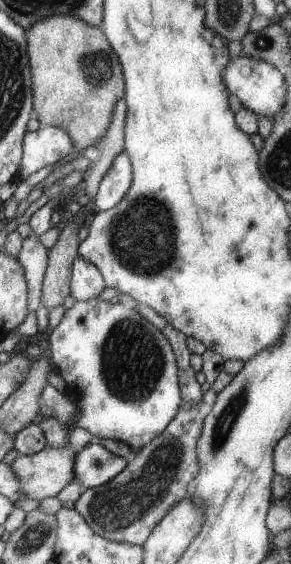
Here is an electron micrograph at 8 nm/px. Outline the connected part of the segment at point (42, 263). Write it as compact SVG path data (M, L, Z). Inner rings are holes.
M30 232L24 239L20 253L17 255L18 261L24 268L25 278L28 286L27 310L36 311L40 307L42 297L42 284L47 270L47 259L49 249L39 240L38 235Z

